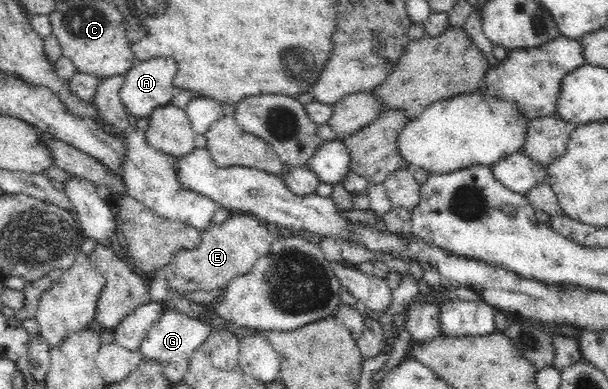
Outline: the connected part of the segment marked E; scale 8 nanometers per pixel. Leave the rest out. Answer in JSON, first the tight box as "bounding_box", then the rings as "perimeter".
{"bounding_box":[160,212,278,291],"perimeter":[[[232,212],[222,224],[210,224],[201,232],[201,242],[194,249],[178,250],[160,269],[174,291],[217,291],[226,287],[234,277],[246,275],[258,259],[270,253],[272,242],[278,237],[273,227],[254,216]]]}

